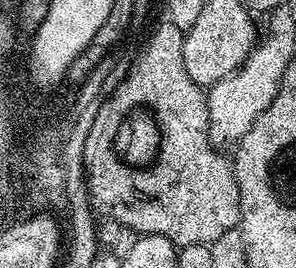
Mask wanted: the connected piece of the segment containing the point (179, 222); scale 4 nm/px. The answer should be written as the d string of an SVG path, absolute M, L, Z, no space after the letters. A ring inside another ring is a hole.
M175 24L164 26L159 34L147 35L148 43L144 51L134 58L128 74L112 94L107 95L97 108L96 115L92 117L89 135L85 140L84 177L87 178L87 192L93 211L118 220L120 226L135 230L137 235L153 234L166 236L177 248L185 246L202 246L218 240L222 232L237 229L240 224L240 197L236 183L236 171L233 163L228 162L215 150L213 139L210 137L208 124L208 104L205 91L190 76L186 76L186 64L182 60L185 31L179 30ZM135 110L145 110L152 114L152 118L144 118L140 122L140 130L148 134L144 142L152 146L156 138L152 133L160 133L160 147L156 151L148 150L144 158L152 162L149 166L131 166L120 159L116 151L116 141L120 138L124 126L132 130L136 122L128 118Z

